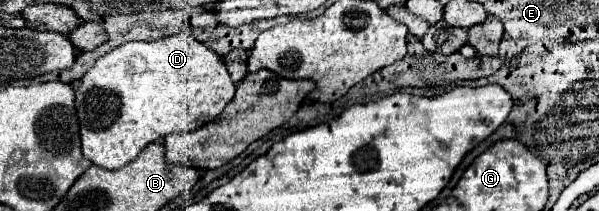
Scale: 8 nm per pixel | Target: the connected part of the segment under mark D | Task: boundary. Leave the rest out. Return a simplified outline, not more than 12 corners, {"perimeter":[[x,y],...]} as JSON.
{"perimeter":[[191,34],[129,42],[77,82],[83,156],[117,170],[235,96]]}

